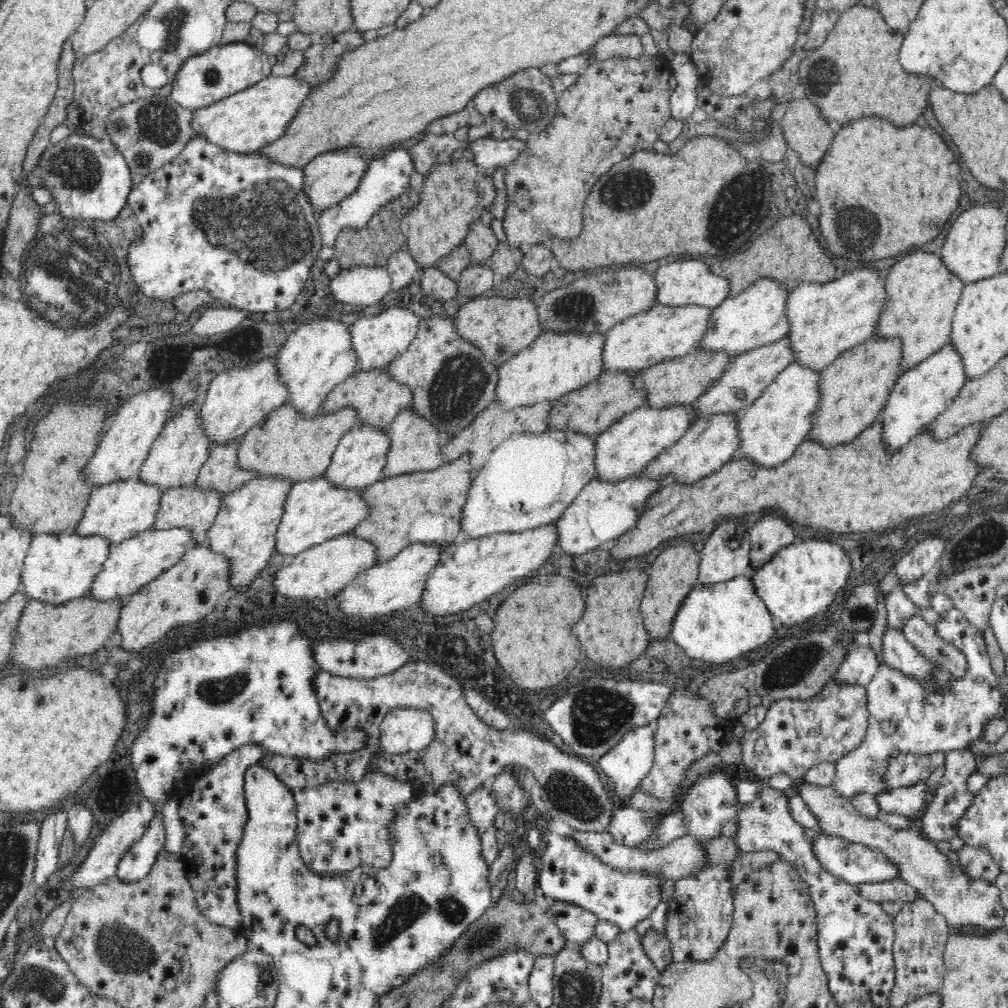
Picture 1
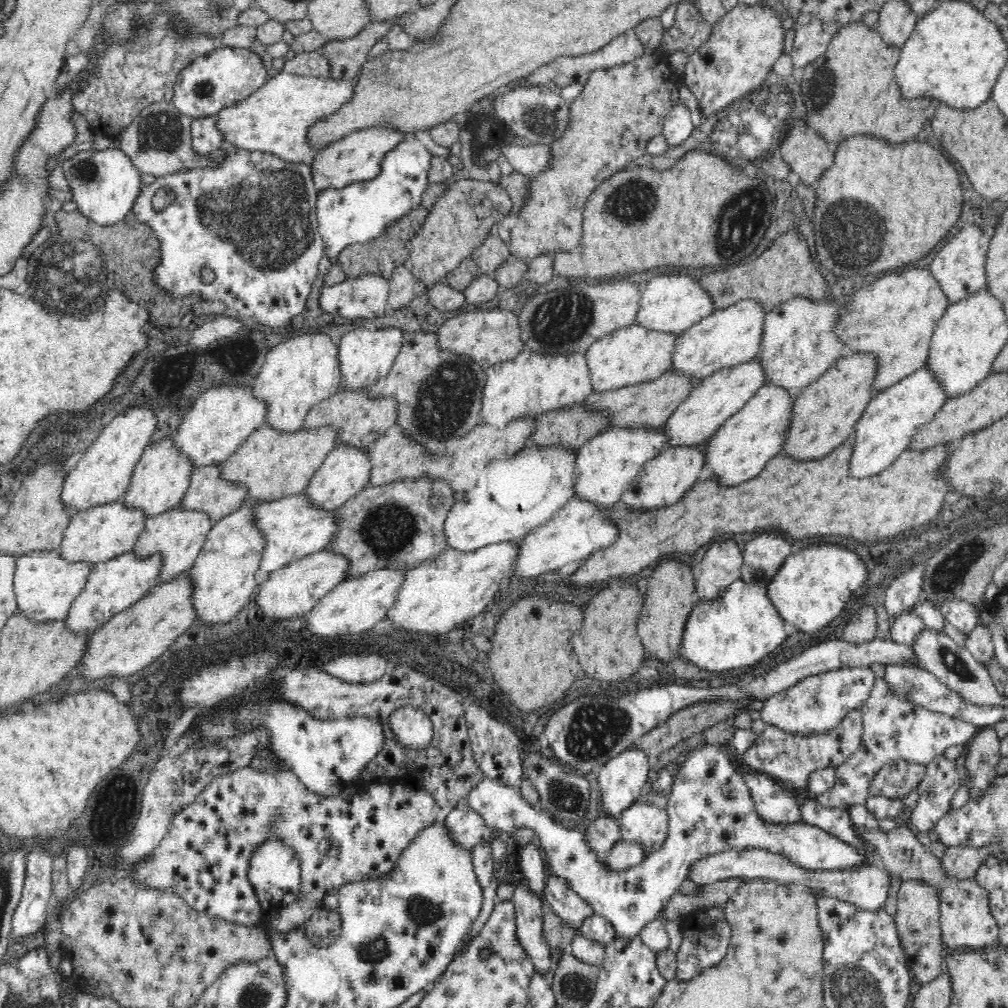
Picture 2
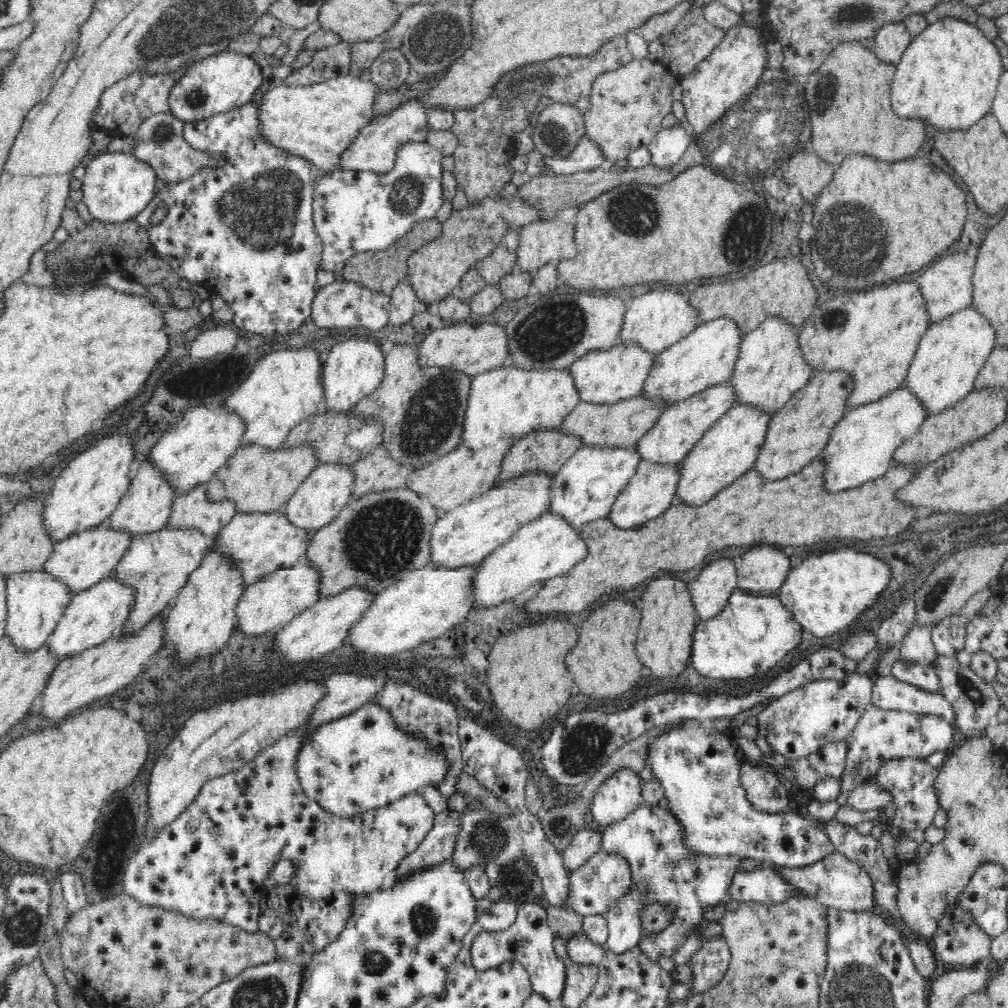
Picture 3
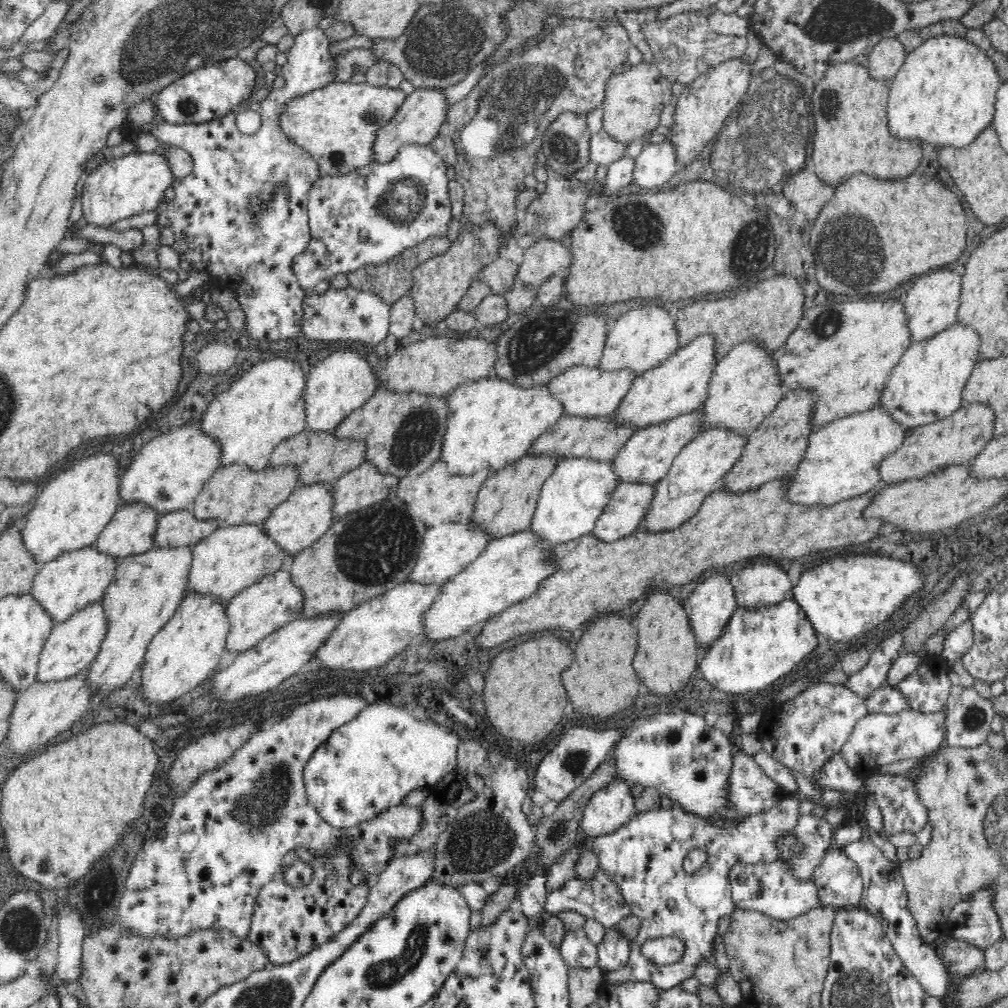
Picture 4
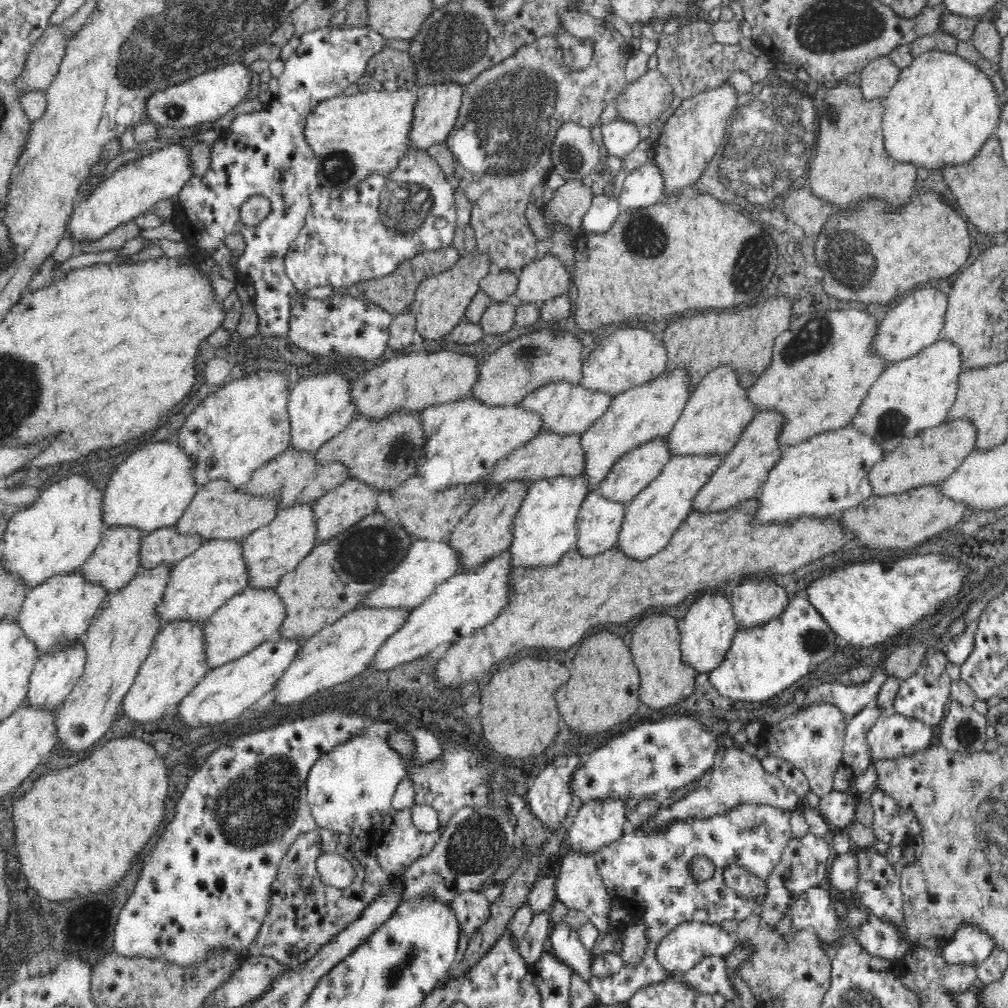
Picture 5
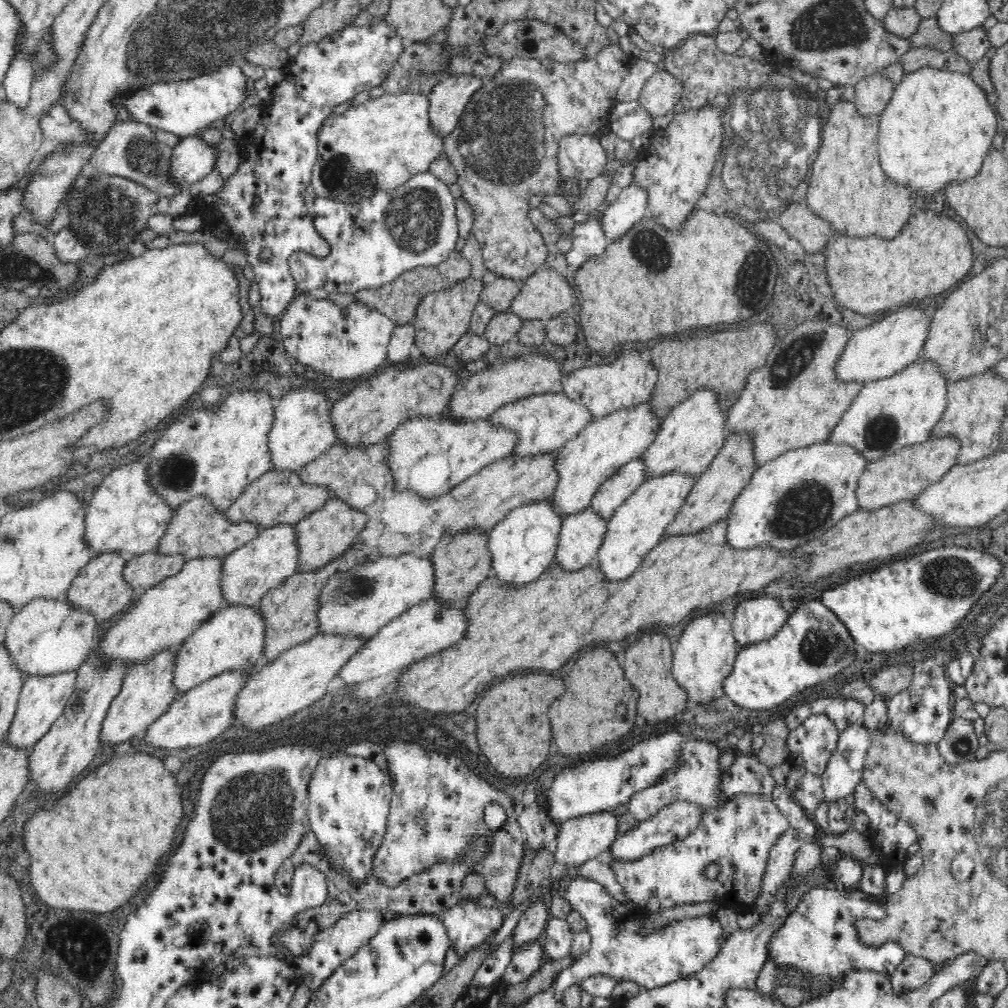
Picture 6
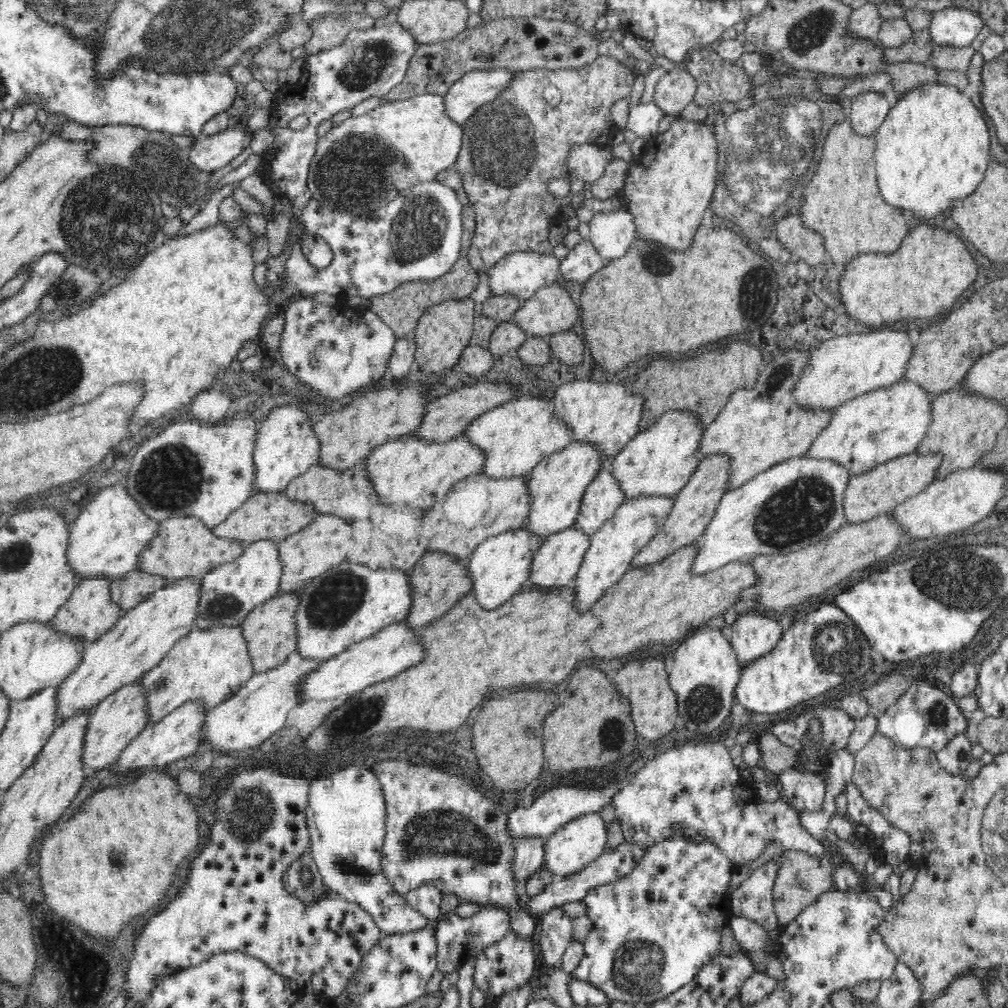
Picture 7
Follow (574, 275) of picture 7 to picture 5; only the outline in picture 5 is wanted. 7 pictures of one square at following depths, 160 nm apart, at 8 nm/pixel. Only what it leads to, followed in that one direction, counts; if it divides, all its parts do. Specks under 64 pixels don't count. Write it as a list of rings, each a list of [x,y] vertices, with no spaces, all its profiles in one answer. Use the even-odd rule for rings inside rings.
[[[611,189],[604,194],[593,194],[580,229],[584,232],[605,233],[621,210],[620,197],[614,196]]]

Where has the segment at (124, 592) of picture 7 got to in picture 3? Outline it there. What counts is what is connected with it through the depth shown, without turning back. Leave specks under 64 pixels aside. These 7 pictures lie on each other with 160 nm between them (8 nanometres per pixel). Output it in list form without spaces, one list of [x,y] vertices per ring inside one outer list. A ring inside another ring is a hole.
[[[208,483],[195,484],[187,491],[173,503],[168,525],[174,528],[194,527],[214,538],[237,513],[234,500],[211,500]]]

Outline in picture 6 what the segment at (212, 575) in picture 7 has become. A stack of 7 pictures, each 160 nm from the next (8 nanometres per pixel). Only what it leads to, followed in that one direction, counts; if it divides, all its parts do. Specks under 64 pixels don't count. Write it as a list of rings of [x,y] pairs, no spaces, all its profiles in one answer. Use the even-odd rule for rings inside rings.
[[[278,523],[261,529],[254,540],[225,556],[223,586],[226,604],[260,605],[266,592],[283,584],[288,576],[297,572],[298,562],[300,545],[296,524]]]

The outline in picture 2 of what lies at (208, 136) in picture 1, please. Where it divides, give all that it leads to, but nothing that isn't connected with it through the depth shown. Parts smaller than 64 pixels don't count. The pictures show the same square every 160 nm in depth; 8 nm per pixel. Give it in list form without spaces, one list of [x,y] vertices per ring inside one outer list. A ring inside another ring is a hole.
[[[286,72],[271,77],[259,90],[231,105],[226,105],[215,114],[215,123],[224,142],[247,151],[269,152],[290,164],[310,164],[318,150],[312,150],[305,142],[306,129],[310,123],[334,112],[346,104],[354,94],[353,81],[300,76]]]

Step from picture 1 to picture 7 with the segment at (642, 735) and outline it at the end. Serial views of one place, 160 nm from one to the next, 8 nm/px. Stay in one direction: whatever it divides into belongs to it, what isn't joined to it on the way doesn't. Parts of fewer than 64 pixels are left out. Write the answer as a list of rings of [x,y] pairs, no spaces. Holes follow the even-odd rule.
[[[586,813],[563,825],[554,834],[546,838],[544,846],[544,866],[552,874],[568,876],[580,872],[588,864],[598,860],[598,857],[608,849],[608,824],[599,813]]]

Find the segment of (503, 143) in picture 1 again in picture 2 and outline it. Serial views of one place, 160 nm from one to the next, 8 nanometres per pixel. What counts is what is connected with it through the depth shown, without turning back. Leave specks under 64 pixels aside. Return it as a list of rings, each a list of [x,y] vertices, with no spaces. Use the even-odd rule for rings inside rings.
[[[514,143],[502,146],[501,152],[510,162],[510,166],[520,174],[530,176],[547,167],[549,145],[546,143],[530,143],[518,146]]]

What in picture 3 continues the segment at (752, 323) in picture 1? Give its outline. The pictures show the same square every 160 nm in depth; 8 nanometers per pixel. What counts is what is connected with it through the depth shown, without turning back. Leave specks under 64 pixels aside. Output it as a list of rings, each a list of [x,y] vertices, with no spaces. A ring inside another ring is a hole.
[[[731,316],[701,322],[688,336],[657,355],[641,394],[664,397],[672,404],[703,388],[732,378],[740,360],[744,336],[741,325]]]

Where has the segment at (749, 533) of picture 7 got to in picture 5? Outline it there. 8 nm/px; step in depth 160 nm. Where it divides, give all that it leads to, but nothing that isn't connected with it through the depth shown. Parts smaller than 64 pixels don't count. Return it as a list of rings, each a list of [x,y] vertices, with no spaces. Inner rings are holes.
[[[856,425],[846,426],[808,438],[801,444],[785,447],[779,466],[768,476],[759,498],[761,508],[754,520],[786,523],[798,516],[828,517],[842,514],[873,495],[869,475],[874,464],[886,456],[883,445]]]

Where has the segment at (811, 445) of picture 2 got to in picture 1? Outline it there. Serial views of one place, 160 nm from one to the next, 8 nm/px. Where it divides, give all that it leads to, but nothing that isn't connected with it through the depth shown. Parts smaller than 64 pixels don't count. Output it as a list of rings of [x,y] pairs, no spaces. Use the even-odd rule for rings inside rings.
[[[874,336],[843,350],[821,370],[822,406],[818,408],[810,440],[838,445],[855,440],[867,427],[880,419],[890,394],[904,371],[902,337]]]

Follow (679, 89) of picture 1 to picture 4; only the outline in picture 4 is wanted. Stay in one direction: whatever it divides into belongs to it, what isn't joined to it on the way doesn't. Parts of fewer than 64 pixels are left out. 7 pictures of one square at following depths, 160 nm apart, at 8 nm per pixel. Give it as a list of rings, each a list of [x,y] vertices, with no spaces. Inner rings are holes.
[[[666,138],[658,144],[646,142],[635,165],[634,183],[638,183],[643,191],[660,190],[661,184],[676,175],[680,168],[674,141]]]

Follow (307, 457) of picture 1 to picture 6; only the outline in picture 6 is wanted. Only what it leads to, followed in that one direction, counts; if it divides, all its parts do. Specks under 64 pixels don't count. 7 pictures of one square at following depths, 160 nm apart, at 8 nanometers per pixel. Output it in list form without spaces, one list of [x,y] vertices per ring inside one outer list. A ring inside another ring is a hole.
[[[196,496],[175,509],[166,533],[159,540],[158,551],[168,554],[181,552],[186,555],[186,560],[199,556],[222,555],[225,557],[234,549],[254,540],[260,531],[261,528],[256,521],[250,519],[233,521],[225,511],[218,509],[209,497]]]

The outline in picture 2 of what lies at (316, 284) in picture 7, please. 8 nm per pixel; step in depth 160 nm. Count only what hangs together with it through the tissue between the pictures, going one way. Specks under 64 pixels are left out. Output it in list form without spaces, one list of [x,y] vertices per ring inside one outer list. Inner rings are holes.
[[[402,141],[392,150],[389,150],[379,162],[379,173],[372,180],[360,184],[317,194],[317,221],[320,235],[323,239],[325,254],[328,255],[332,263],[336,263],[338,253],[352,243],[366,243],[374,238],[378,238],[391,222],[399,219],[411,209],[414,209],[421,203],[421,194],[425,191],[427,176],[430,170],[430,155],[432,155],[424,145],[419,142],[409,144]]]

